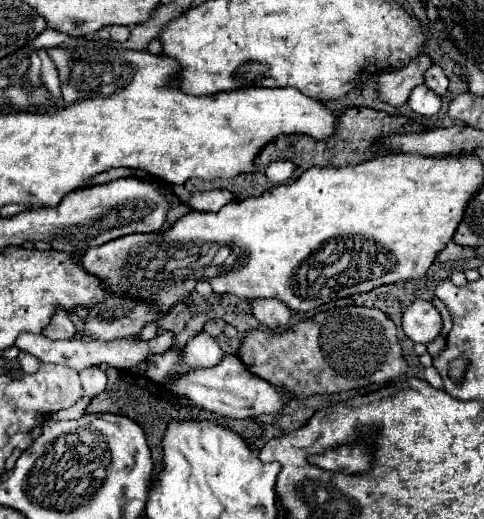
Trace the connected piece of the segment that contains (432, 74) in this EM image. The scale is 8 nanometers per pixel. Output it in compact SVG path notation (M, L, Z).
M432 64L432 66L426 70L426 74L424 74L424 84L426 84L432 92L436 92L438 96L442 96L442 94L446 92L446 88L448 88L448 78L446 78L442 66Z

